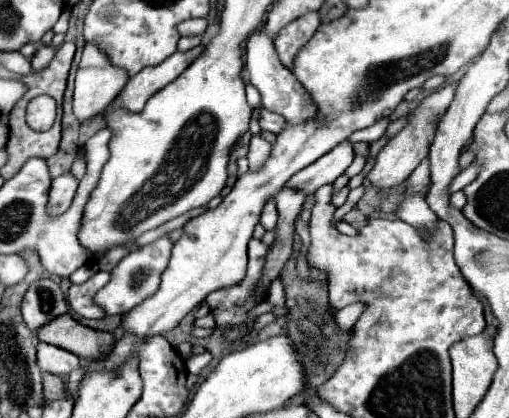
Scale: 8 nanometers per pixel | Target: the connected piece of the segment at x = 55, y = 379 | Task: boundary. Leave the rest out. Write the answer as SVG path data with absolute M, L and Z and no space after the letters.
M44 374L42 376L42 386L44 386L44 398L46 400L58 400L66 392L66 384L60 376L54 374Z

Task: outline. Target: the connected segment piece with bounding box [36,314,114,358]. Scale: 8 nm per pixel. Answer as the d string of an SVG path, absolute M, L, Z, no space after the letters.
M62 314L46 326L40 326L36 336L40 342L66 348L80 358L98 358L100 354L110 352L110 346L114 344L114 336L110 332L86 328L70 314Z

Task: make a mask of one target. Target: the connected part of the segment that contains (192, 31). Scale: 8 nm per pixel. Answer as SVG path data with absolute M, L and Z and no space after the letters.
M190 18L186 22L178 24L178 32L182 36L202 36L206 32L206 20L204 18Z

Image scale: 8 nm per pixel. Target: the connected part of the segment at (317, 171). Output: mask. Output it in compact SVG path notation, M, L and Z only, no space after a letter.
M346 140L346 142L338 144L336 148L332 148L328 154L324 154L322 158L318 158L314 164L296 172L286 182L286 186L300 188L306 194L312 194L320 186L334 182L352 164L352 158L354 158L354 150L352 150L352 144Z

